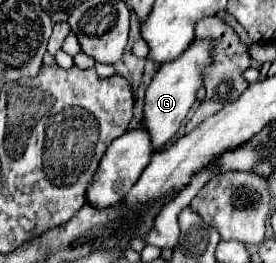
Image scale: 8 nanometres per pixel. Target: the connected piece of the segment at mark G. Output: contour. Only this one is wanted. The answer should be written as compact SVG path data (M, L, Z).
M196 40L184 50L176 60L166 62L160 66L158 74L152 78L148 90L146 90L146 100L144 100L144 112L142 112L142 128L150 134L152 138L152 150L158 152L166 142L178 132L182 120L186 118L188 110L192 108L196 100L196 92L202 86L202 72L210 66L212 62L212 46L214 42L208 40Z

